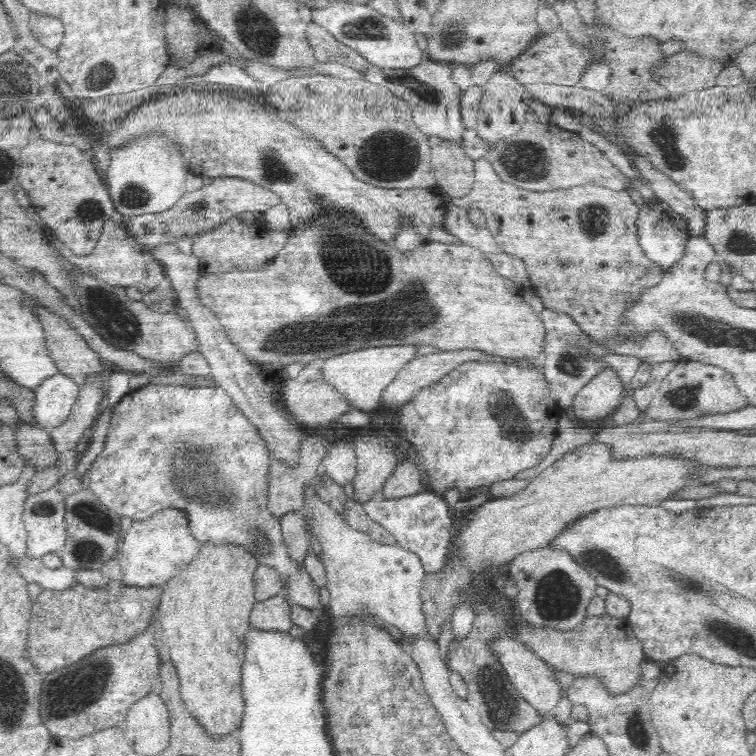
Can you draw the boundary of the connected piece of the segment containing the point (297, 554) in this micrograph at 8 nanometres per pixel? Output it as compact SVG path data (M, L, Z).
M295 511L282 516L279 520L282 537L288 547L290 559L296 563L303 564L305 556L311 550L310 530L306 527L308 522L304 521L302 511Z

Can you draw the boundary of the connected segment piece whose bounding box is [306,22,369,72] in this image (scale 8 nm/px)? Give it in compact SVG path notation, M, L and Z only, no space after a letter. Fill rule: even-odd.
M308 23L307 40L318 62L339 62L360 72L365 71L369 62L359 52L336 41L322 26Z

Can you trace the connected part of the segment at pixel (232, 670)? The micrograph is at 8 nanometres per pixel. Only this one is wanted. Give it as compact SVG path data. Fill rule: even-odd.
M204 544L196 560L164 583L156 618L162 624L164 652L180 674L180 692L200 726L210 736L239 730L244 699L241 668L245 658L244 629L255 597L254 573L259 567L250 550Z

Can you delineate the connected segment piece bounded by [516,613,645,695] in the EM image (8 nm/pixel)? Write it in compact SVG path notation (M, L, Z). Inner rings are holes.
M604 613L598 616L587 616L578 626L567 631L552 627L536 627L532 623L527 623L526 626L518 625L518 628L516 628L516 638L525 645L532 647L533 652L540 659L546 661L557 670L563 670L576 677L596 677L596 679L600 679L604 683L604 687L606 687L608 693L617 695L637 685L641 677L641 664L645 656L641 642L636 636L632 635L633 630L634 628L629 623L627 617L618 618Z

